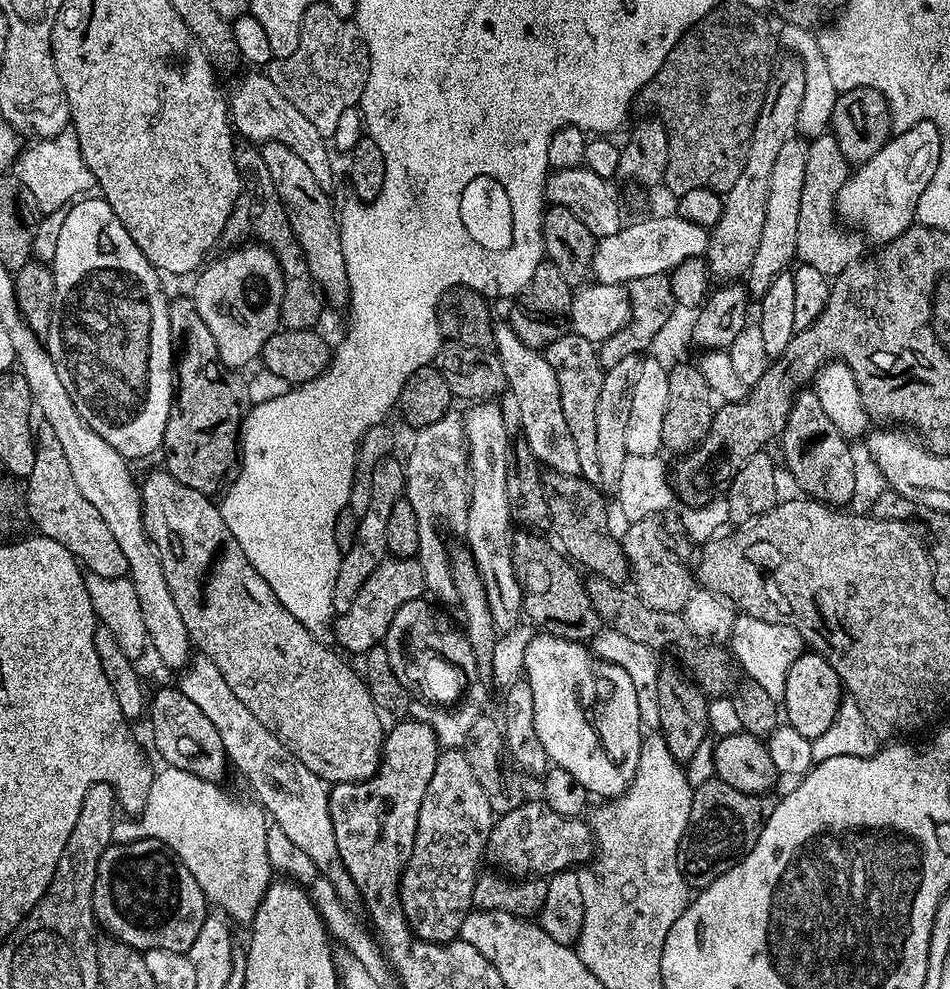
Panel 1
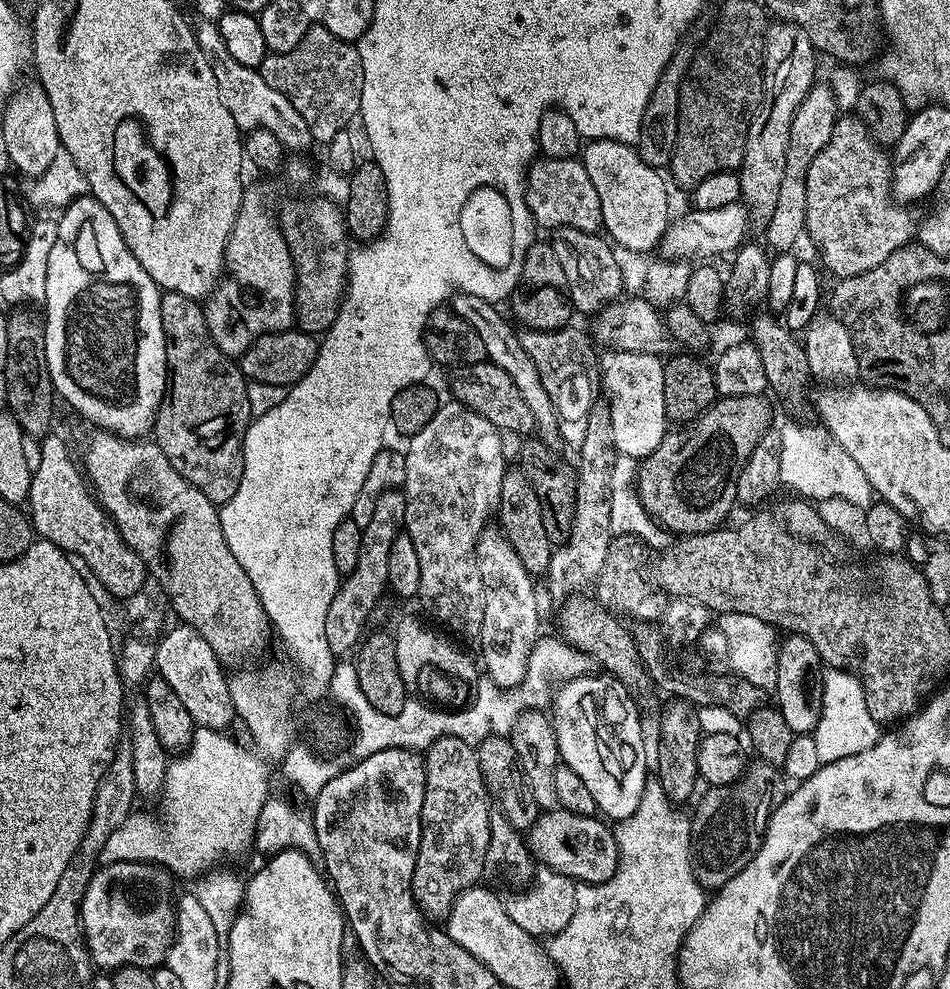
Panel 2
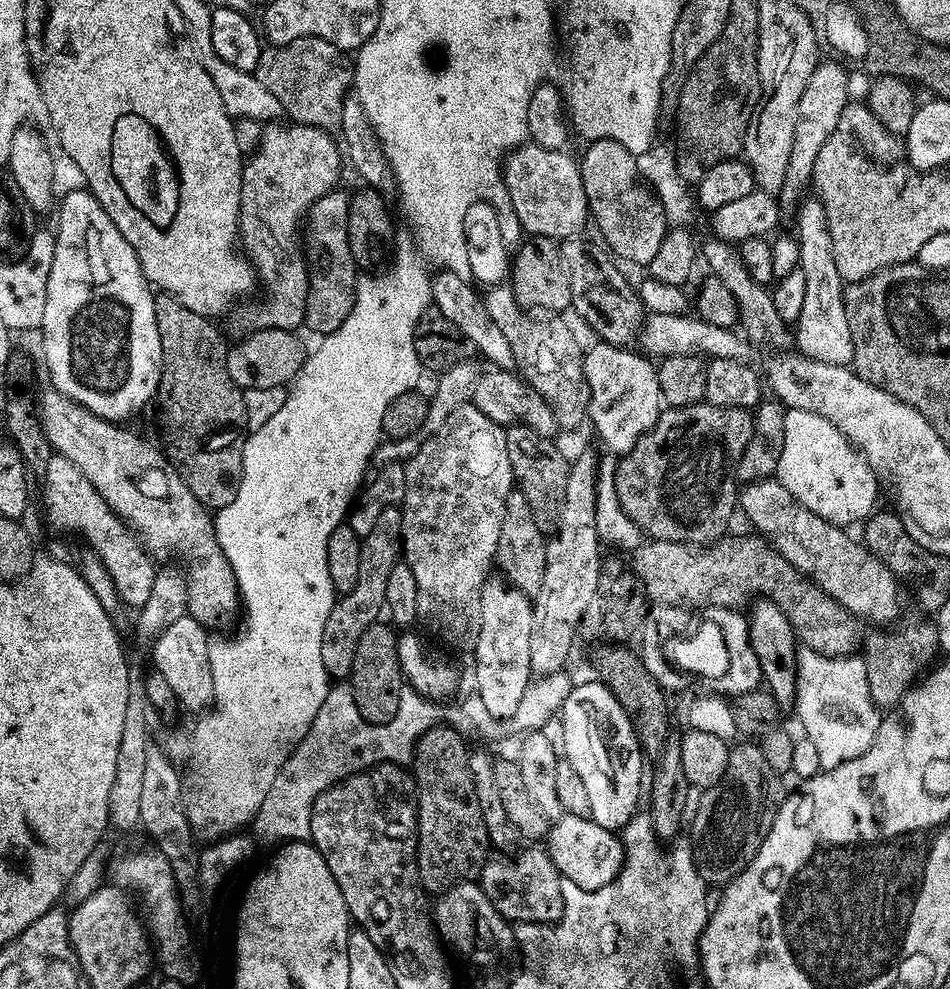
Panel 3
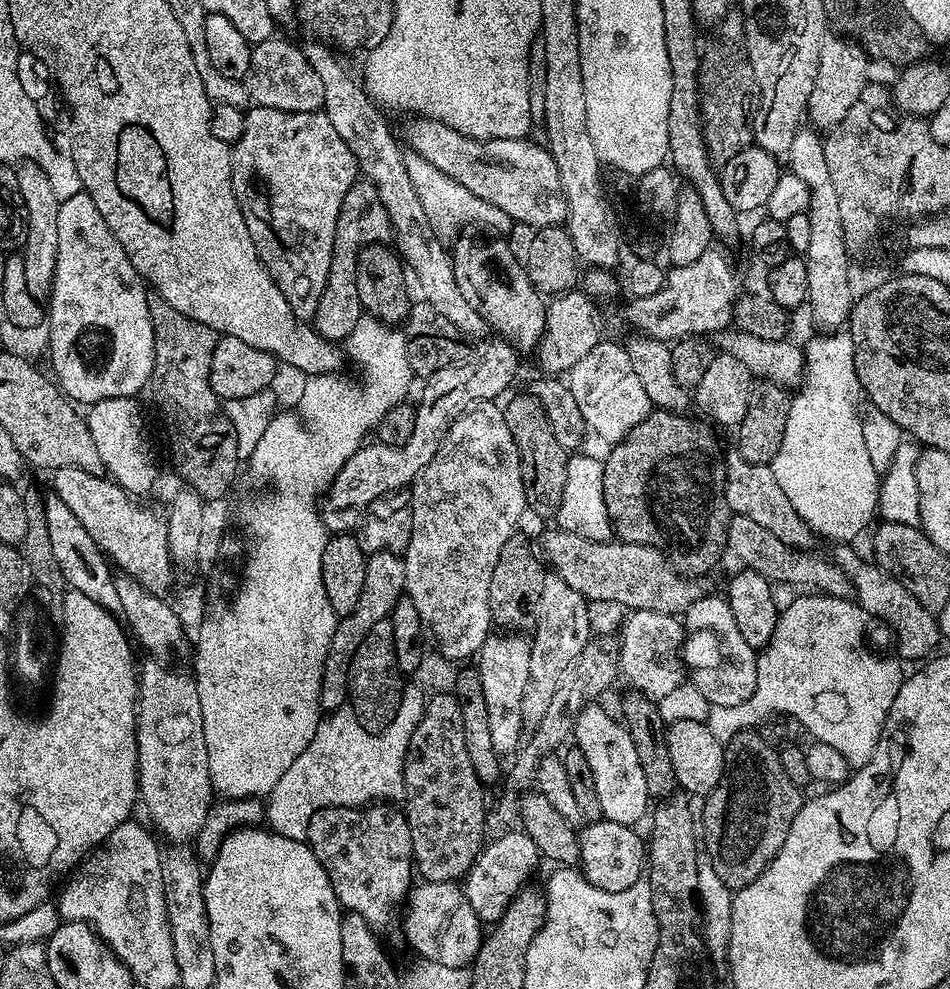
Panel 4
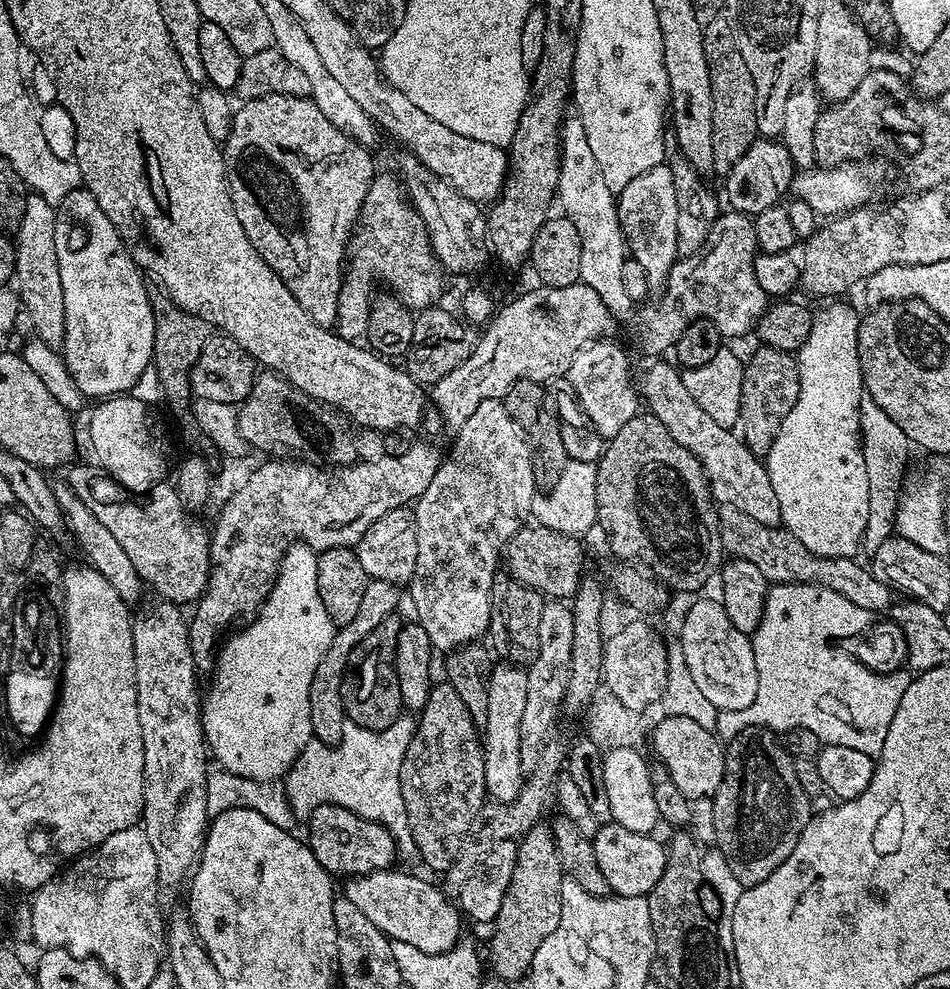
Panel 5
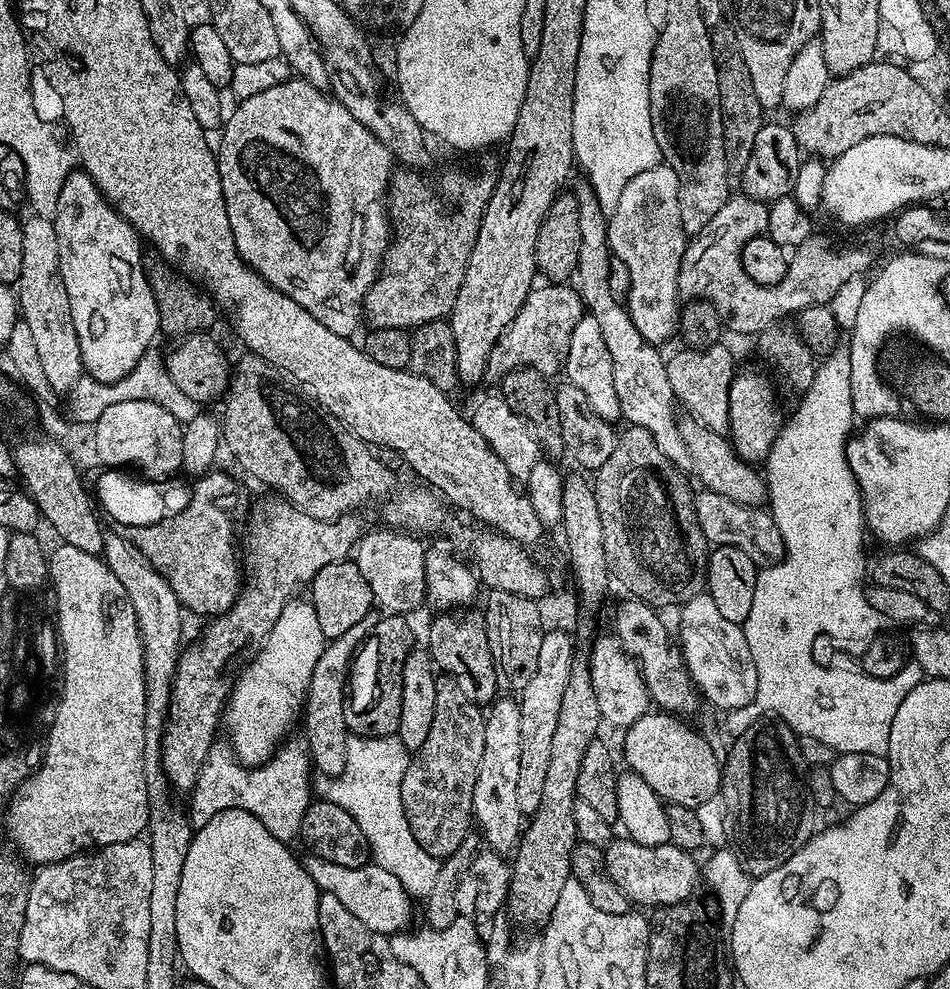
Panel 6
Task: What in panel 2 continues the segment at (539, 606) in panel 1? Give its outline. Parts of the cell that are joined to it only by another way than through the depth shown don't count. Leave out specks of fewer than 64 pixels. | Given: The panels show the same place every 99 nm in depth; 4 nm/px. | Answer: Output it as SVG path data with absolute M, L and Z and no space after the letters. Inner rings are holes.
M591 595L580 596L573 604L564 604L556 616L555 631L571 647L590 654L605 673L611 674L623 684L635 686L642 676L642 664L637 659L635 640L631 631L620 625L621 618L613 614Z

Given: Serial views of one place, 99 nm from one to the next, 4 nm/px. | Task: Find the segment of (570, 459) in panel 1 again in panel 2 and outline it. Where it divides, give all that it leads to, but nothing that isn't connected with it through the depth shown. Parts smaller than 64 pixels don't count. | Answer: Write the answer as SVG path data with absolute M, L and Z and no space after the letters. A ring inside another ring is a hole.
M456 294L451 297L450 307L463 320L470 322L470 326L474 326L478 338L482 338L482 346L486 346L488 360L502 370L506 370L506 374L510 374L510 378L514 378L514 386L518 386L518 394L522 394L522 402L526 402L526 406L530 406L530 414L534 416L535 435L547 448L559 449L562 441L554 402L550 402L550 394L546 394L546 386L542 386L542 378L538 378L538 366L534 366L530 354L526 354L526 350L522 348L517 329L512 329L504 321L503 314L496 309L499 307L491 300Z

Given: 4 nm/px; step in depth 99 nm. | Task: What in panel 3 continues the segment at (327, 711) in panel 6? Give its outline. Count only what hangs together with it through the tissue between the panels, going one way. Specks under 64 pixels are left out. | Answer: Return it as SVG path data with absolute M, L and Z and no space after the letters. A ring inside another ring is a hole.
M399 507L382 510L374 530L362 538L362 562L358 566L358 582L354 590L343 593L330 610L330 618L326 618L326 630L322 630L322 666L326 666L333 681L343 681L340 680L343 676L344 679L351 677L358 638L362 638L365 630L377 623L385 611L386 582L390 579L390 570L394 570L394 566L402 560L403 517L404 513Z

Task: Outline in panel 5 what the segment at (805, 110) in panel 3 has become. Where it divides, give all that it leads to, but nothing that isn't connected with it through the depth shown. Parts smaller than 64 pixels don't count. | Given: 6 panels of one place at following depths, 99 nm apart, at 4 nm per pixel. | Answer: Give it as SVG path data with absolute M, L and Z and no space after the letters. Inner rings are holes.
M832 6L818 14L818 42L814 65L814 87L821 101L839 102L850 98L858 90L858 82L873 71L872 48L874 41L868 31L856 21L856 15L844 6Z

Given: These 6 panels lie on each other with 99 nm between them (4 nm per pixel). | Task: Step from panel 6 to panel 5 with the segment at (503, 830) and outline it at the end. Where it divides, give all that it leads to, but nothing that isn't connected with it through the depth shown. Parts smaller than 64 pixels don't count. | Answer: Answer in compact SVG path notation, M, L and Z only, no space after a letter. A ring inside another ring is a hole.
M500 662L493 667L492 677L488 683L490 706L486 714L486 722L482 725L484 787L487 795L496 802L515 799L522 785L520 727L522 726L522 710L526 706L527 681L528 674L523 667Z

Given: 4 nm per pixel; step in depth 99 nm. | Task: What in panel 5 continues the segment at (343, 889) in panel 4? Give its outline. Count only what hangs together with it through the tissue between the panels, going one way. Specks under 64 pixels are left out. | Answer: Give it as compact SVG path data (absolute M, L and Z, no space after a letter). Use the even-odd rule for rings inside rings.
M323 804L308 816L306 821L308 849L318 858L320 865L333 877L353 878L380 872L393 867L397 859L396 844L392 835L373 820L360 817L342 806Z

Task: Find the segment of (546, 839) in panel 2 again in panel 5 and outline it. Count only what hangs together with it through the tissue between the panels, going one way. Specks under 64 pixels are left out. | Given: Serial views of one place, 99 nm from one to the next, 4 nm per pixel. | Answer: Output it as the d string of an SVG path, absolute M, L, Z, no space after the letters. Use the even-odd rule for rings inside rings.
M618 823L602 824L591 837L594 858L598 860L598 870L606 878L609 889L617 896L647 897L650 889L662 878L662 870L668 861L668 854L663 843L655 840L655 835L626 830Z

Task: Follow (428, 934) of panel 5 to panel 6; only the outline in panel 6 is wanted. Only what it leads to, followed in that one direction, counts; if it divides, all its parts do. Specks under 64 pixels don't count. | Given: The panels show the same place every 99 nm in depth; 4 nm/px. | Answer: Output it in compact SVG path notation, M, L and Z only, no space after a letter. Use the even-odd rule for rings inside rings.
M310 854L305 857L303 865L317 888L338 898L360 922L369 926L370 930L391 936L409 925L407 923L414 903L411 895L394 874L375 862L369 862L362 867L338 866L337 863L327 862L321 856Z

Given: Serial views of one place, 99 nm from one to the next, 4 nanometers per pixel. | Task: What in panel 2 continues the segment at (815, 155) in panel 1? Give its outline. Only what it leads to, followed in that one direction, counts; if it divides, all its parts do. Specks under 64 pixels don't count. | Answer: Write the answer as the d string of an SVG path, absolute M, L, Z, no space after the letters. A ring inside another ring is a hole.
M844 114L839 117L834 126L834 134L830 134L830 142L826 142L826 146L822 146L822 150L818 154L818 158L814 158L814 162L810 162L810 174L806 174L806 229L807 239L812 239L814 247L820 251L819 263L829 268L836 275L836 278L845 276L857 276L858 274L866 274L866 270L874 270L874 266L878 266L882 262L886 262L886 258L890 258L890 254L894 254L894 250L898 250L904 244L909 243L914 236L914 220L907 216L900 207L897 206L892 196L884 196L884 176L891 176L890 163L884 157L885 149L877 144L872 134L865 127L864 121L855 114Z

